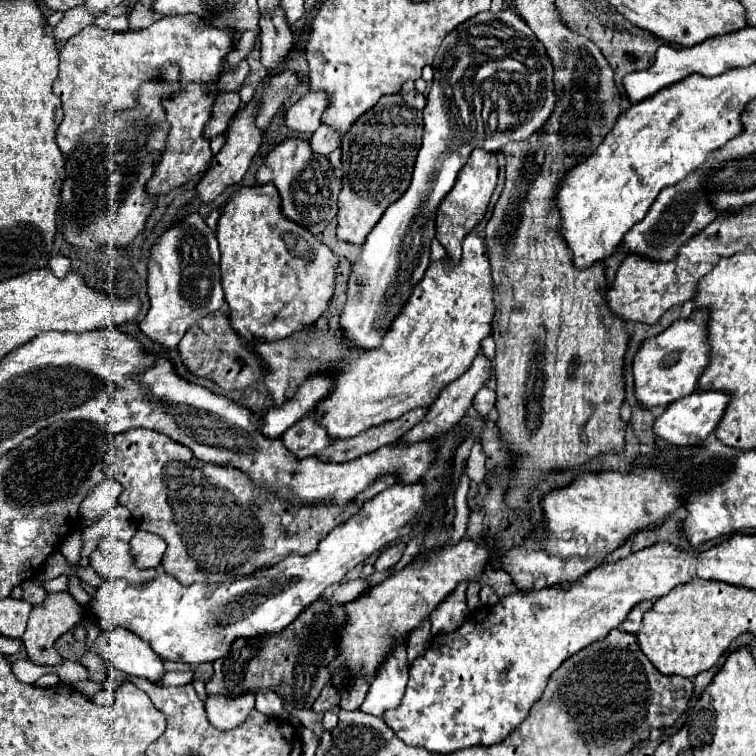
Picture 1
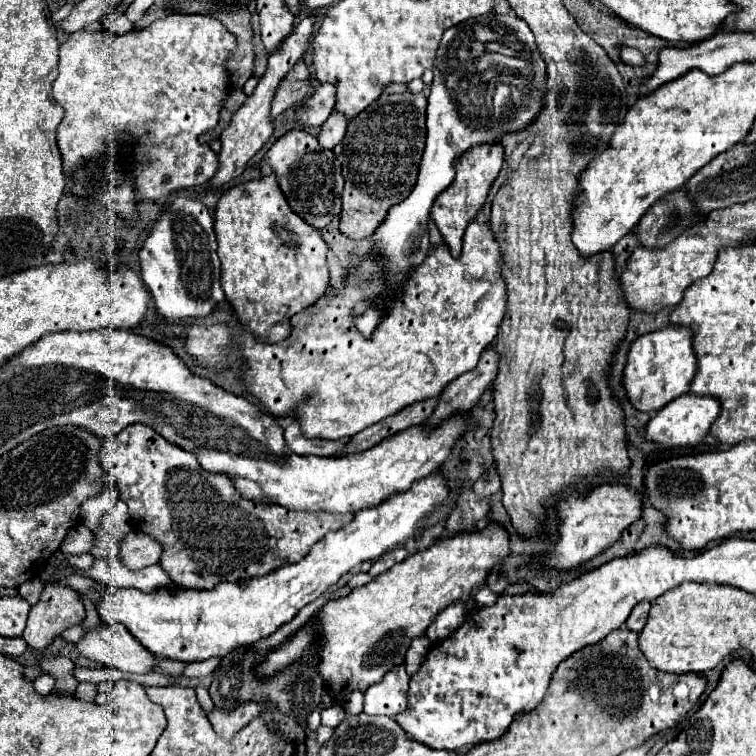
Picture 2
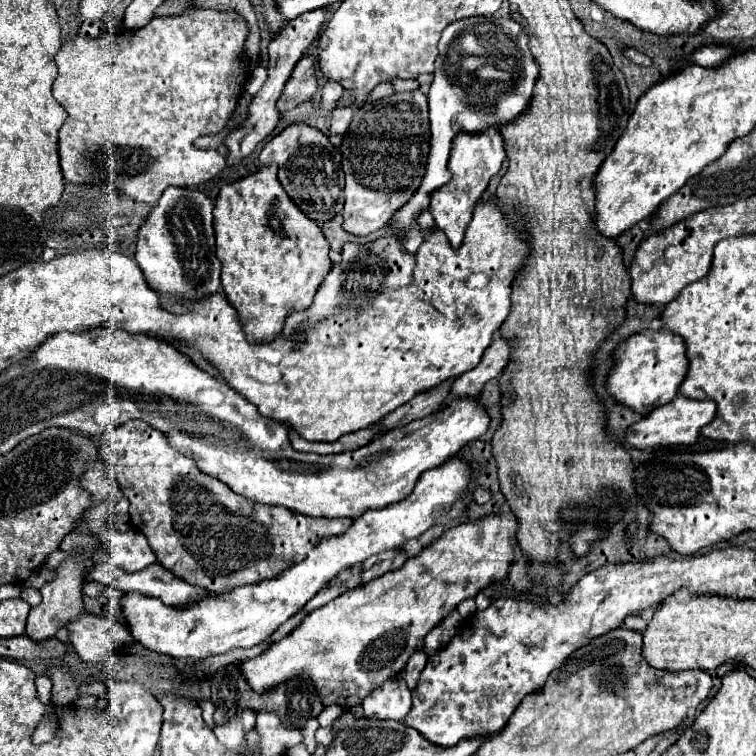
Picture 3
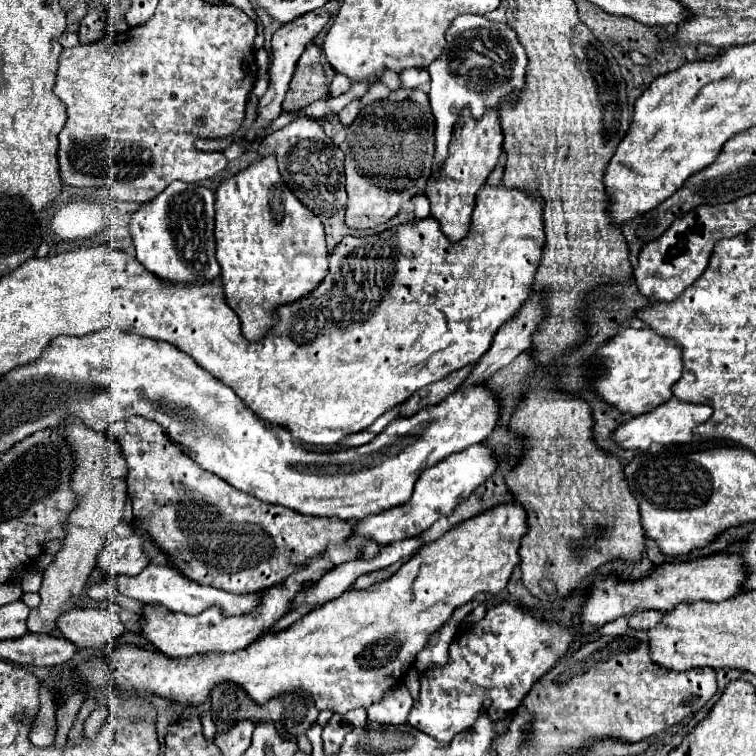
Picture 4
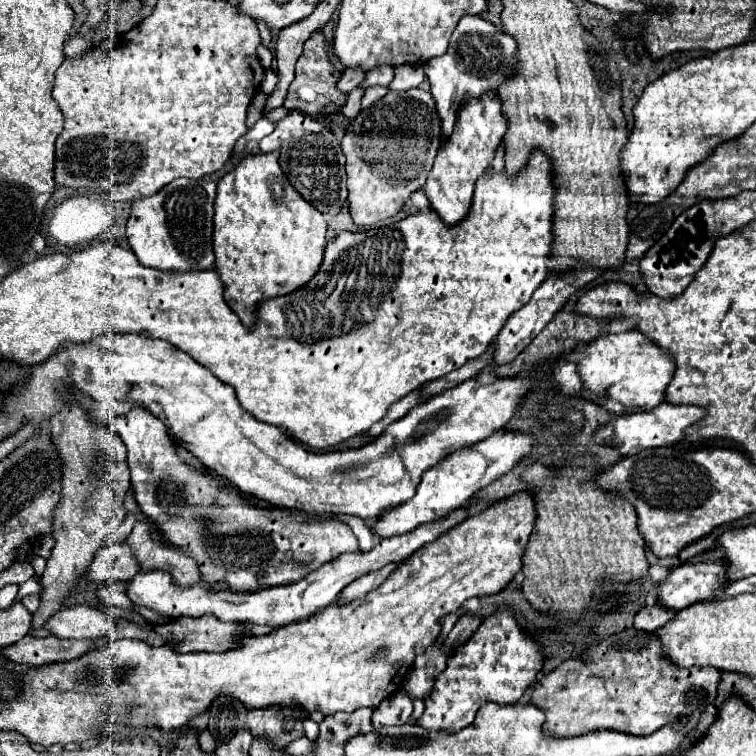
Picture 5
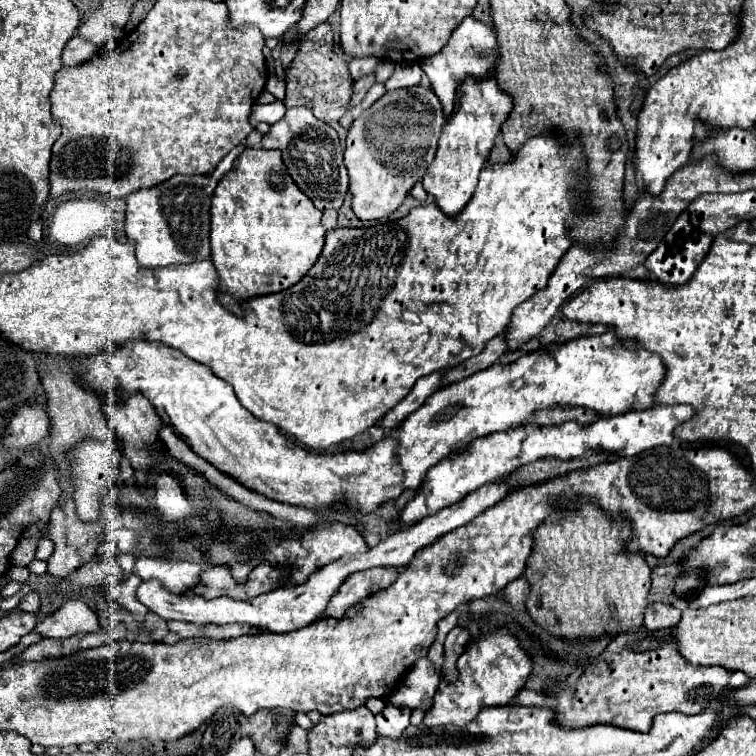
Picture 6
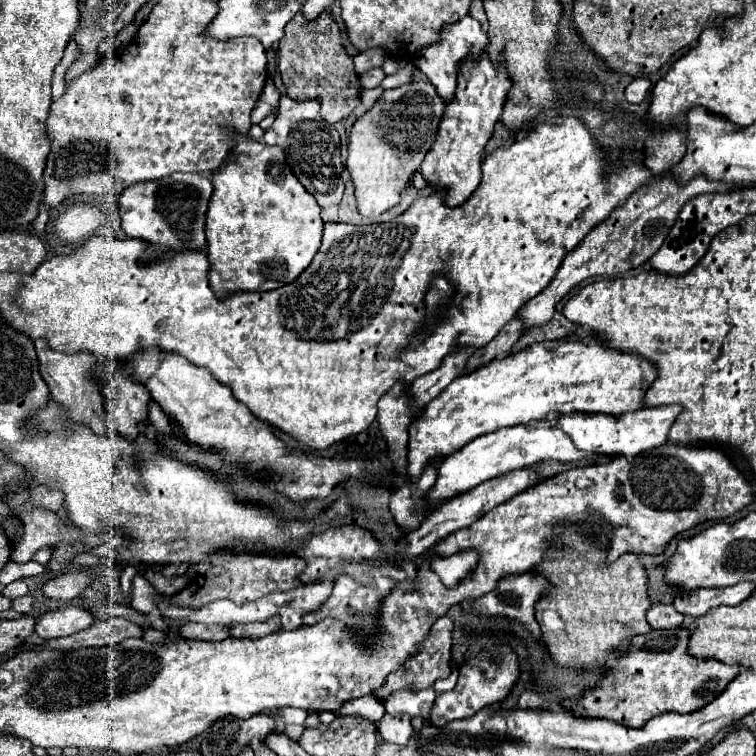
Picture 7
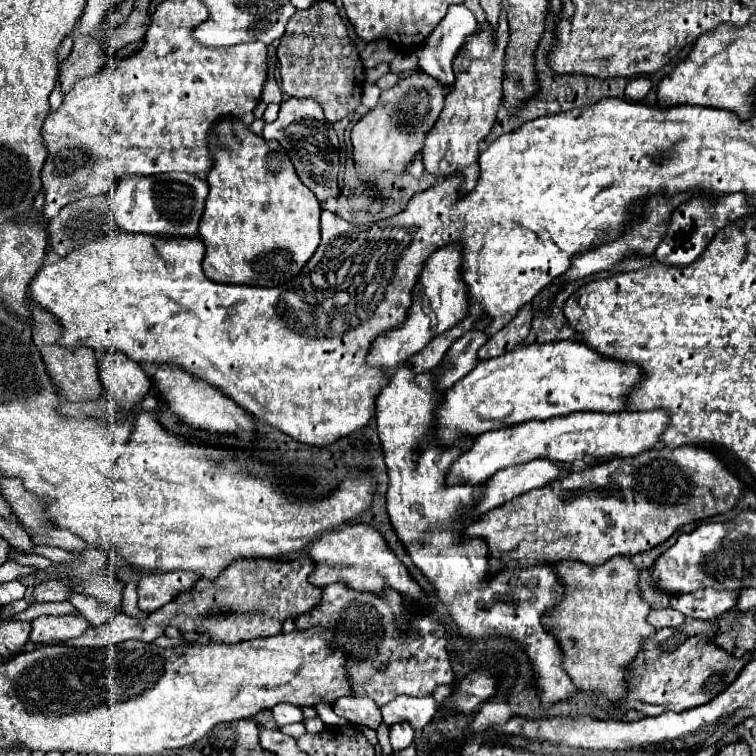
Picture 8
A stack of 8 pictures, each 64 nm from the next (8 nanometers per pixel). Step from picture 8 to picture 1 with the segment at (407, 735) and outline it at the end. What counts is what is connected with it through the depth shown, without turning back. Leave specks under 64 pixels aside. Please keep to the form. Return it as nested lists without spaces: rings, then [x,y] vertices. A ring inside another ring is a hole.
[[[396,642],[392,656],[384,658],[380,672],[370,686],[366,700],[360,710],[372,716],[382,716],[384,710],[396,708],[404,696],[408,682],[408,660],[406,660],[406,642]]]

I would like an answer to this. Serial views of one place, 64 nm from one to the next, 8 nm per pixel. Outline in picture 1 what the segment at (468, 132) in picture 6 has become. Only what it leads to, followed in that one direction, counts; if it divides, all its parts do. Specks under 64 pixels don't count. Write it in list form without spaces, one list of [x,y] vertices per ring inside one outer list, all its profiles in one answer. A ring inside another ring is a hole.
[[[474,150],[472,156],[468,158],[468,164],[460,170],[460,176],[452,192],[448,192],[448,196],[442,200],[436,218],[436,240],[446,248],[448,258],[454,264],[460,262],[464,236],[468,236],[468,232],[472,232],[476,224],[484,218],[492,192],[496,188],[496,180],[498,180],[498,154],[490,154],[486,150]]]

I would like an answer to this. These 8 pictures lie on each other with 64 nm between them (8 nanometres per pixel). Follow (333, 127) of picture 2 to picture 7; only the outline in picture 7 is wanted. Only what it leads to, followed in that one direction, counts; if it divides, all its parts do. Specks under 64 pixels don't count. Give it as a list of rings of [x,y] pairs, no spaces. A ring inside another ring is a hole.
[[[374,68],[374,70],[366,72],[366,74],[362,74],[362,76],[360,76],[360,94],[362,94],[364,90],[368,90],[368,88],[380,86],[382,80],[384,80],[384,72],[382,72],[380,68]]]

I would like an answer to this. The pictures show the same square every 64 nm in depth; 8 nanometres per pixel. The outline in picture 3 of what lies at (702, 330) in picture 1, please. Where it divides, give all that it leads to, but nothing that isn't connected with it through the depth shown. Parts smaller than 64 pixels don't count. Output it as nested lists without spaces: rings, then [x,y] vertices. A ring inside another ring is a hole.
[[[644,330],[630,336],[616,350],[618,378],[622,378],[622,404],[640,414],[650,414],[654,408],[668,404],[680,390],[686,378],[688,356],[682,336],[670,330]]]

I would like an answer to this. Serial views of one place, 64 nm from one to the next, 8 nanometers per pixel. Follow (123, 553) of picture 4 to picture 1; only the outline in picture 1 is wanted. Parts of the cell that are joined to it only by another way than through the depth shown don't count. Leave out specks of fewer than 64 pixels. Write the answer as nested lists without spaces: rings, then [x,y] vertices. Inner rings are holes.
[[[138,530],[132,536],[130,546],[132,546],[132,556],[136,558],[138,568],[158,568],[168,544],[160,536]]]

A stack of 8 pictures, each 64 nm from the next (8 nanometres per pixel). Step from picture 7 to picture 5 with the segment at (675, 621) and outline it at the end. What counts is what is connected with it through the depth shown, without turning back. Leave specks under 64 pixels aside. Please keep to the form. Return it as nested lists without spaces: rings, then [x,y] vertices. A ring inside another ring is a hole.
[[[658,604],[654,606],[644,606],[636,616],[634,616],[634,628],[640,628],[644,632],[654,632],[656,628],[664,626],[670,618],[674,618],[672,610],[666,610]]]

